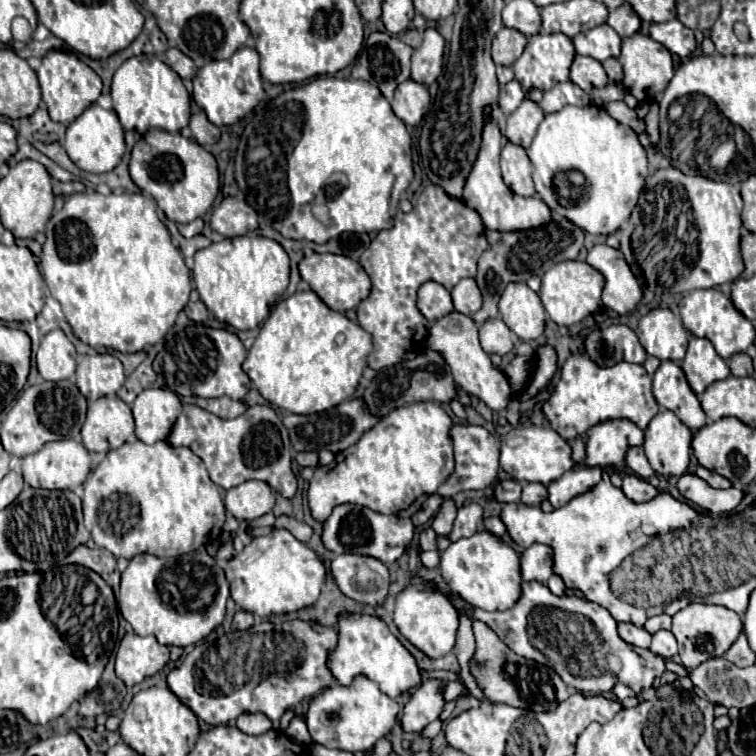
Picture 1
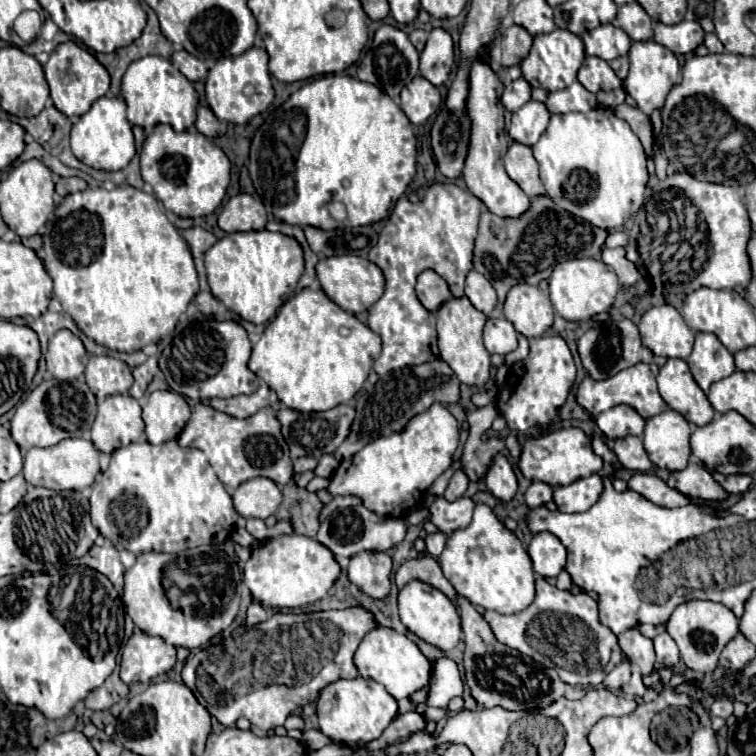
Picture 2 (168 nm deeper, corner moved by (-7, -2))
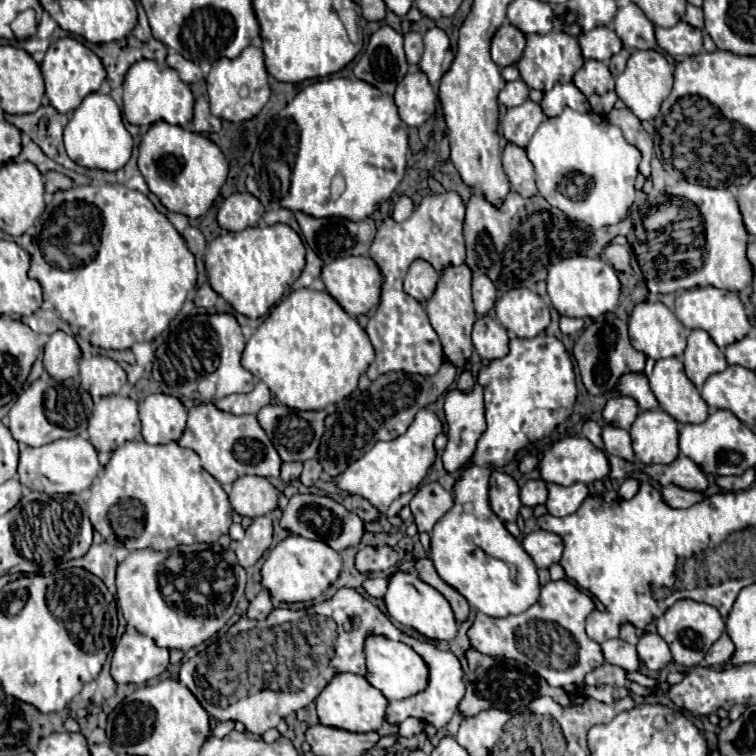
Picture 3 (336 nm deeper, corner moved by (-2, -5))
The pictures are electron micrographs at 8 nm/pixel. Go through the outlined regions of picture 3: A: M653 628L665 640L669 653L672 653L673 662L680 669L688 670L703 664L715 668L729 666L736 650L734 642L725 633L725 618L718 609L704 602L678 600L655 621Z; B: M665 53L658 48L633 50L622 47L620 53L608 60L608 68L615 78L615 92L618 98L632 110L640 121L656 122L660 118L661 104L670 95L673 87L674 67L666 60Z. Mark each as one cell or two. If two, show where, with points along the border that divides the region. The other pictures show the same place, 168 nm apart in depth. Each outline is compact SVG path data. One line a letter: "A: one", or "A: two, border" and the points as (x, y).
A: two, border (725, 633), (707, 651), (703, 658), (704, 663)
B: two, border (631, 51), (626, 60), (625, 67), (615, 79)

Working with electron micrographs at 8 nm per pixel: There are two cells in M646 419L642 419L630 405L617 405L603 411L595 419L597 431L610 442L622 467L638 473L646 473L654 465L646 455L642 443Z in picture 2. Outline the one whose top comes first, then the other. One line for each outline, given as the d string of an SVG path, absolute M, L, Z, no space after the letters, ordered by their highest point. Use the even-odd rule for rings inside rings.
M617 405L603 411L595 419L597 431L602 432L607 441L624 439L629 435L642 437L646 419L642 419L630 405Z
M629 435L624 439L615 439L610 441L614 454L622 463L622 467L638 473L646 473L654 465L646 455L642 437Z

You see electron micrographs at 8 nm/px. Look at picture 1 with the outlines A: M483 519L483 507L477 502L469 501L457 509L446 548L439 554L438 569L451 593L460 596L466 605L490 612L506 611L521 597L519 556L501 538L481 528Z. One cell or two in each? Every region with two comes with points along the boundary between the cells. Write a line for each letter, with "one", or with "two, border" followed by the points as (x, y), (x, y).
A: two, border (480, 527), (477, 532), (470, 536), (459, 538), (454, 542), (448, 542)

